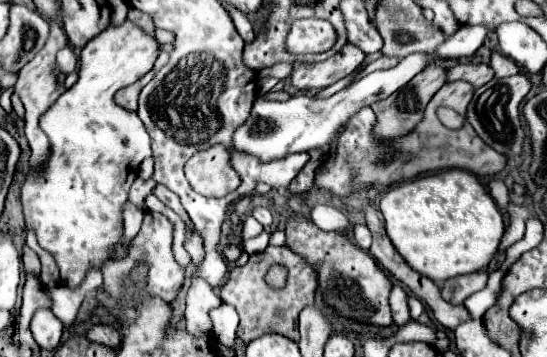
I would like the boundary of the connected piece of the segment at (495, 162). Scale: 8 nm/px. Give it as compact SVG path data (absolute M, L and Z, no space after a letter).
M464 80L446 82L436 92L434 102L428 104L424 120L406 136L398 136L398 140L392 140L392 142L386 140L386 144L382 144L378 136L374 136L374 124L376 124L374 110L362 110L362 116L354 116L348 128L338 138L336 154L330 162L326 162L326 172L316 174L318 188L332 192L336 196L358 196L374 184L392 186L398 182L412 180L426 172L442 170L442 168L462 168L478 176L494 176L496 172L504 170L508 164L508 158L496 152L494 148L490 148L484 140L480 140L474 128L470 128L470 124L464 124L460 130L450 130L450 128L444 128L444 124L436 116L436 108L440 106L448 106L456 110L458 114L466 116L466 108L472 100L472 92L474 92L472 84Z

